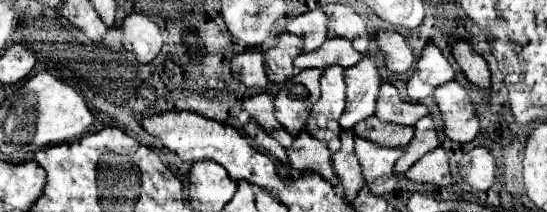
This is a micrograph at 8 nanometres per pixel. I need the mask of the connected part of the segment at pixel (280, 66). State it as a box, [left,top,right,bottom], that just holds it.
[264,33,304,83]

